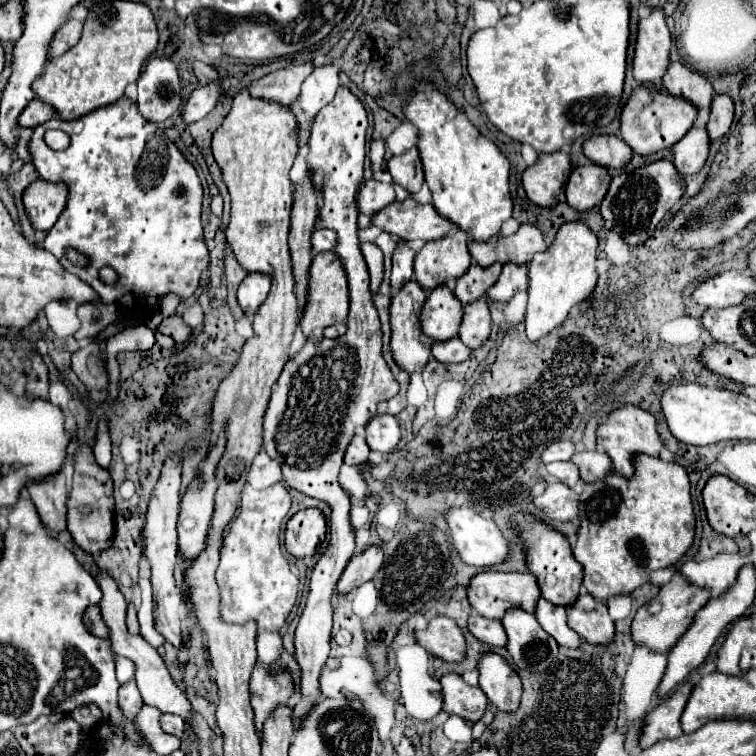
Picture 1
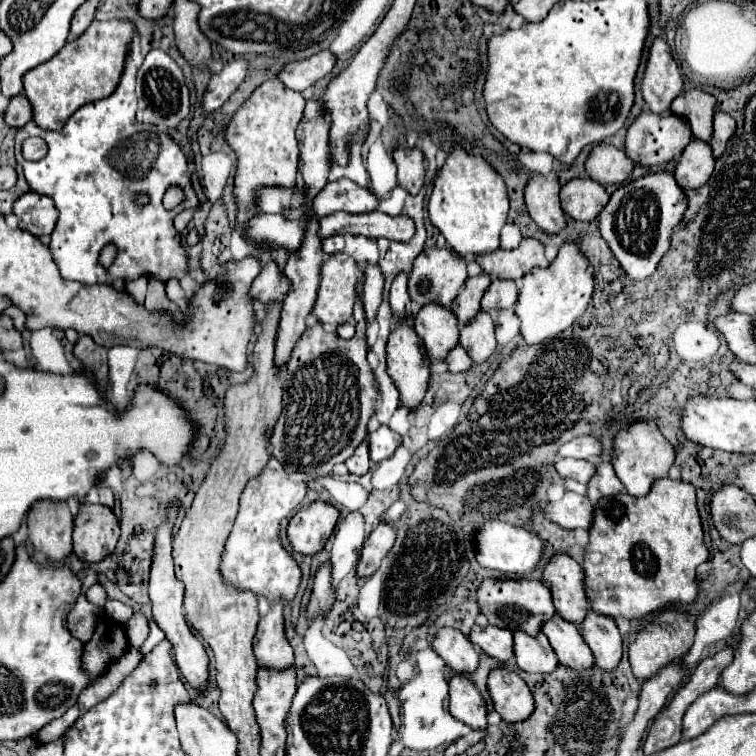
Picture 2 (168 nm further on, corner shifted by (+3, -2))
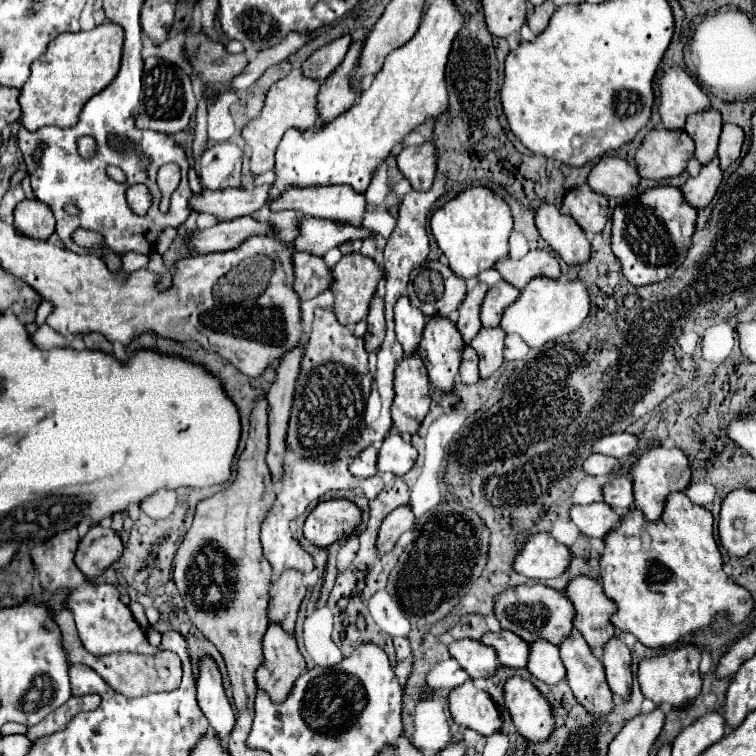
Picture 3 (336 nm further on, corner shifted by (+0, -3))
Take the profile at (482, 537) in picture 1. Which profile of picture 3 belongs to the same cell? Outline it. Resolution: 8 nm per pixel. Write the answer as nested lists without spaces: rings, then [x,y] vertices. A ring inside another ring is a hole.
[[[534,533],[528,535],[526,543],[516,553],[514,569],[524,577],[546,581],[564,573],[570,559],[570,549],[558,543],[550,533]]]

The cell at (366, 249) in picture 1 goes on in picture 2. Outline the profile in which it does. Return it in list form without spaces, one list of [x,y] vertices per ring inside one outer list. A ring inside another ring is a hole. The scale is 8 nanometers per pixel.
[[[367,266],[365,268],[365,284],[363,284],[363,306],[367,314],[367,322],[373,322],[377,316],[377,308],[381,304],[381,294],[383,294],[383,274],[379,266]]]

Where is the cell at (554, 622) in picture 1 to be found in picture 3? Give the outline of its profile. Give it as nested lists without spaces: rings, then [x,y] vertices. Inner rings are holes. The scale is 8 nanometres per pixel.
[[[570,635],[568,639],[564,639],[564,643],[560,643],[560,657],[562,663],[568,671],[566,681],[574,693],[574,697],[578,699],[578,703],[582,703],[594,717],[606,715],[612,711],[612,691],[606,683],[606,675],[604,675],[604,665],[600,663],[600,659],[592,653],[592,649],[588,647],[588,643],[584,641],[584,637],[580,635]]]

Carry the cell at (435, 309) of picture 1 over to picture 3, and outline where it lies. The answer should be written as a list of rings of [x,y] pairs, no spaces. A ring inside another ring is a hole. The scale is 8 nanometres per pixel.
[[[442,315],[428,317],[424,327],[424,339],[420,341],[420,355],[428,369],[430,383],[440,391],[454,387],[454,377],[460,367],[462,351],[466,343],[458,327]]]

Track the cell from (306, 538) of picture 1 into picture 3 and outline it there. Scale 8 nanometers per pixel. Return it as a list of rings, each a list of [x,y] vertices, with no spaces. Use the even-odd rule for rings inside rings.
[[[346,499],[318,503],[304,521],[304,537],[316,547],[328,547],[350,535],[362,521],[360,509]]]

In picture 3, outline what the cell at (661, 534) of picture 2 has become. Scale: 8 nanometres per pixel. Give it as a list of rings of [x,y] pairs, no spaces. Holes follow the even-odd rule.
[[[682,491],[668,495],[662,517],[658,521],[648,521],[638,509],[630,509],[626,515],[622,515],[620,525],[614,527],[604,539],[600,579],[604,593],[616,603],[612,625],[620,631],[632,633],[640,643],[648,647],[674,645],[682,639],[682,635],[708,627],[710,621],[720,613],[730,613],[732,621],[740,623],[750,615],[754,603],[750,593],[736,583],[728,583],[726,573],[722,571],[722,557],[714,541],[712,513],[694,505]],[[642,539],[650,539],[648,549],[642,547]]]

